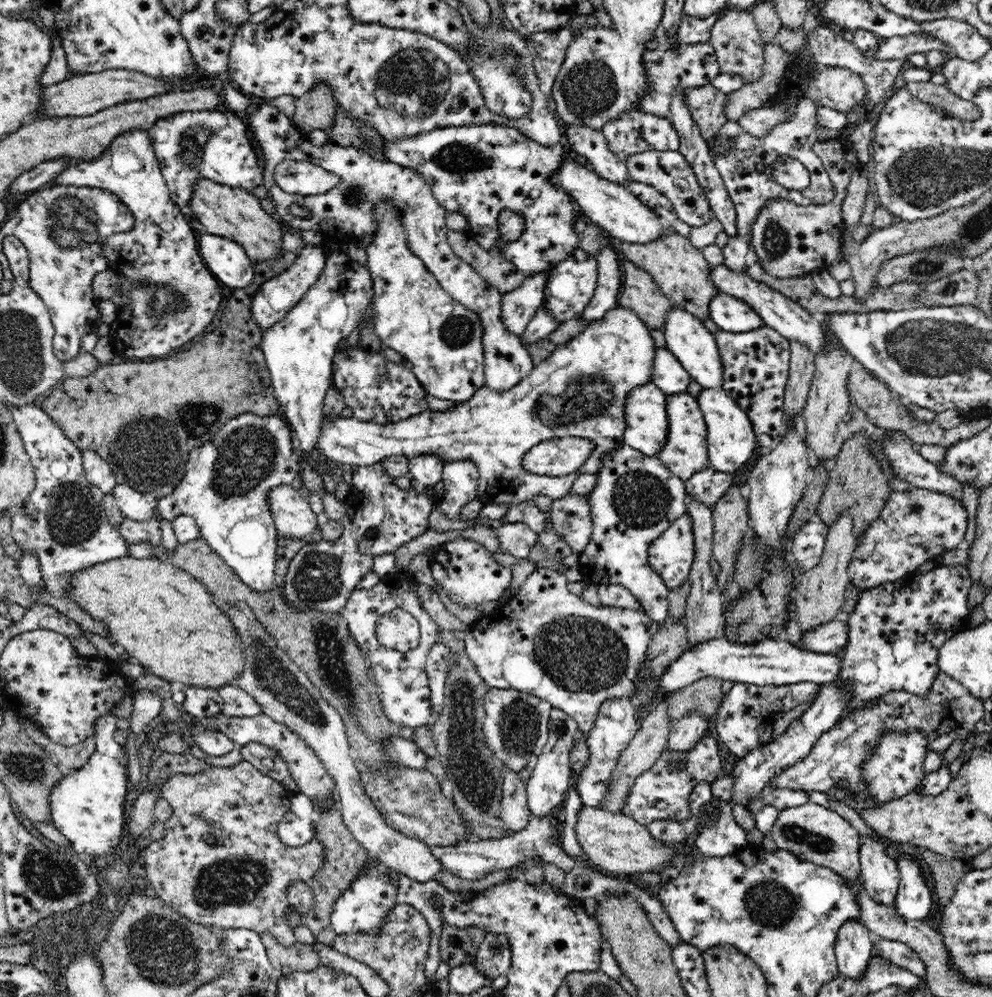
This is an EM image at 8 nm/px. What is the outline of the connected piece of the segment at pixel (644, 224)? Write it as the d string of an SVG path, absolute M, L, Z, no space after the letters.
M573 155L564 158L562 166L550 176L550 181L570 195L588 221L594 222L623 242L646 244L662 238L662 234L672 233L670 228L662 226L660 216L648 208L646 203L642 203L628 187L602 178L584 161Z

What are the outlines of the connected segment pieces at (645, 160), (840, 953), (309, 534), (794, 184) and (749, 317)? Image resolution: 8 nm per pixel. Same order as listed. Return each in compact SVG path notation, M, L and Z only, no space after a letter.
M647 150L628 156L625 163L631 180L653 186L661 192L663 199L670 200L674 205L678 218L683 220L685 226L704 226L714 217L706 191L698 183L698 177L692 165L686 161L686 157L680 151Z
M846 922L835 942L835 955L840 974L846 978L862 978L873 954L874 936L862 922Z
M290 484L268 490L268 505L278 534L303 540L305 544L316 542L314 534L319 530L321 517L312 511L308 502L307 495Z
M778 156L772 163L774 181L786 189L801 191L810 184L809 170L790 156Z
M718 294L710 304L711 320L728 333L746 333L764 327L765 323L760 314L757 314L748 302L728 294Z

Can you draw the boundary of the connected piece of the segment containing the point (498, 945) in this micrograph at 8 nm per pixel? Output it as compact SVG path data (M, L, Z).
M498 933L486 934L474 960L476 969L494 980L497 976L507 974L511 962L510 939Z

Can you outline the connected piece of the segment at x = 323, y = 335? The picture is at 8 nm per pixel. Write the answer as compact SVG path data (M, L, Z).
M338 249L327 256L322 274L308 289L306 295L299 300L298 305L294 306L280 322L276 322L276 325L270 326L266 332L263 332L260 341L261 348L271 375L276 400L282 407L280 416L290 425L293 433L293 447L306 452L306 454L317 456L315 452L318 438L321 438L323 402L325 394L332 384L331 373L334 354L336 354L340 342L347 340L348 336L358 326L358 322L363 321L362 316L364 316L368 305L373 303L373 297L373 282L367 265L350 259L344 251Z

